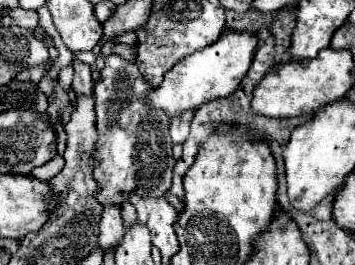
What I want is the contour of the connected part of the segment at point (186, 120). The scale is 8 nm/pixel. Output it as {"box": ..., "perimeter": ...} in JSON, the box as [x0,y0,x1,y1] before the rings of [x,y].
{"box":[170,112,194,144],"perimeter":[[[186,112],[186,116],[178,116],[178,120],[170,122],[170,136],[172,144],[184,144],[188,130],[190,130],[190,120],[194,118],[192,112]]]}

